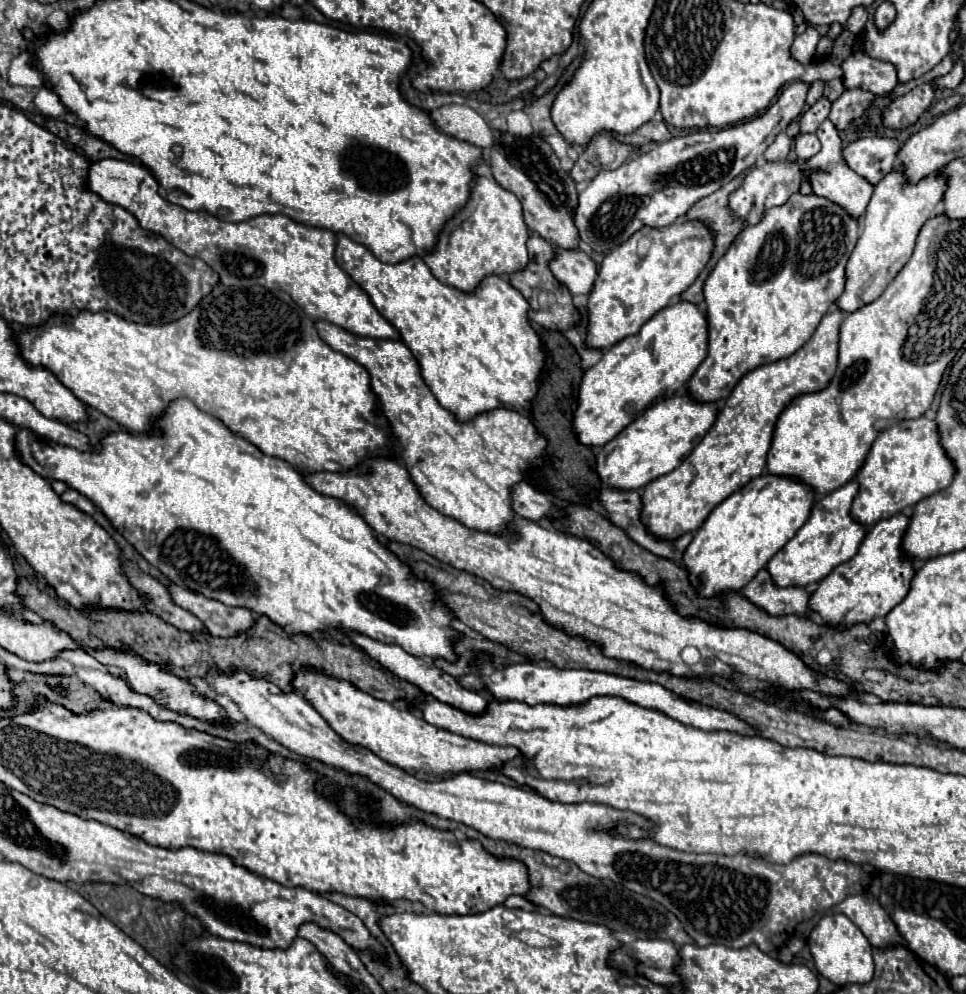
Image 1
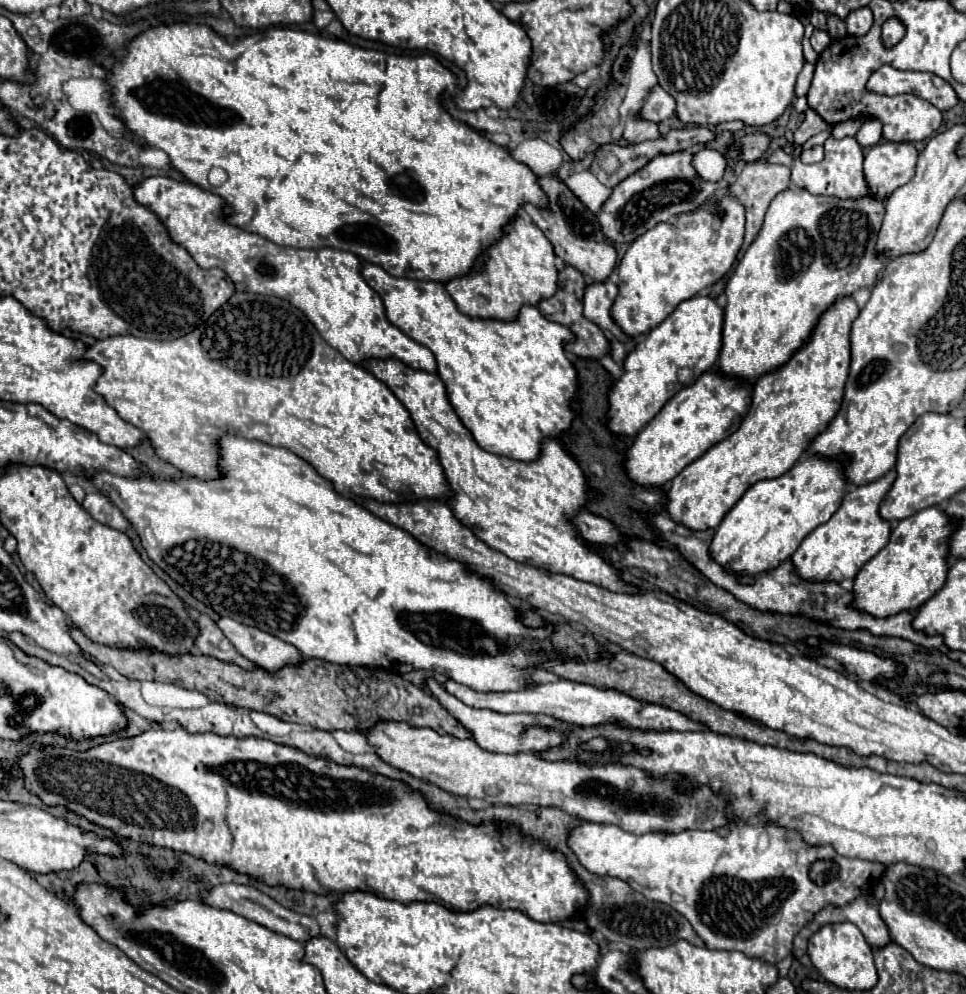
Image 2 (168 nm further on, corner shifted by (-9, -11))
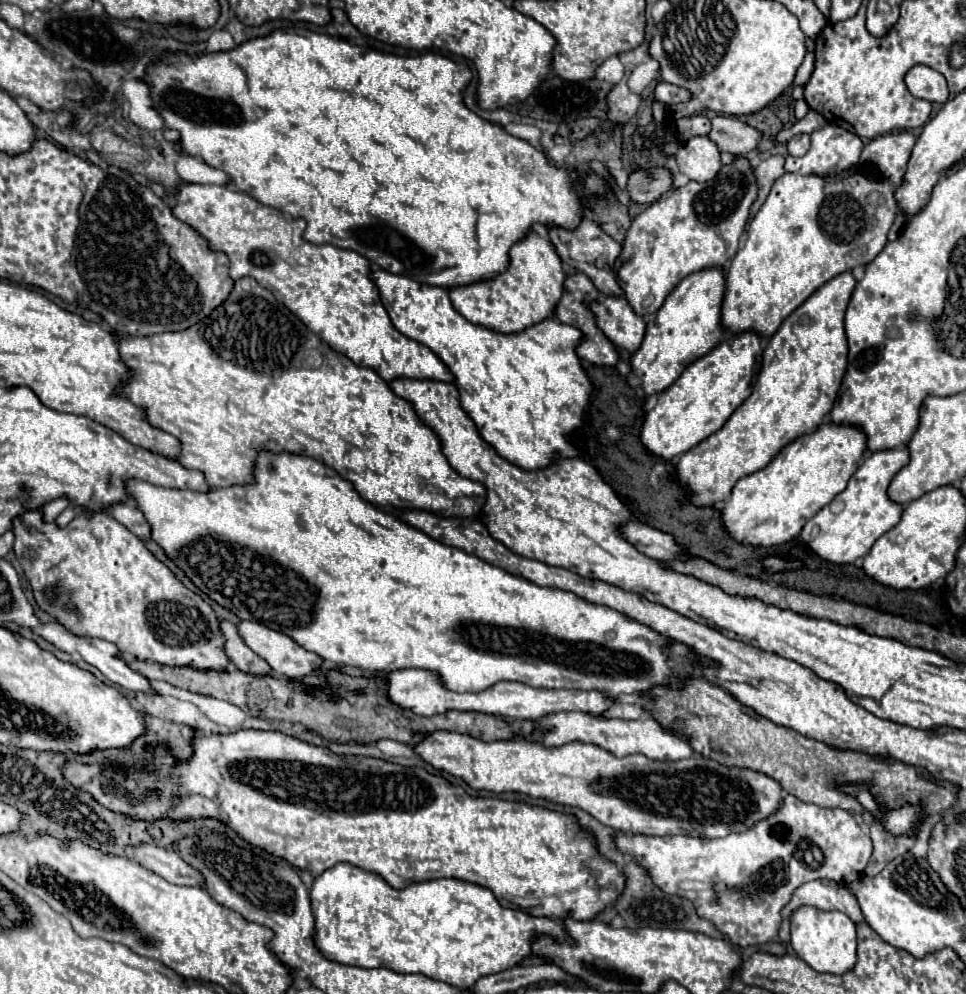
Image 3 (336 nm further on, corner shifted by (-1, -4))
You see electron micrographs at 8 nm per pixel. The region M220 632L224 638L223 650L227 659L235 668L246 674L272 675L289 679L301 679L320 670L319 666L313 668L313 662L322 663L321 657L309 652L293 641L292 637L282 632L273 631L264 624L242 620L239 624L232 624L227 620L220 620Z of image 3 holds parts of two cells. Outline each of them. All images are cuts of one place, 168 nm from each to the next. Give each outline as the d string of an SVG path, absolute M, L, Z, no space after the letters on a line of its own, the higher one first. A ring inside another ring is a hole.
M220 620L219 628L224 638L223 650L227 655L227 659L235 668L252 675L273 674L271 666L243 642L236 624L232 624L227 620Z
M245 620L237 624L237 631L247 647L271 666L276 677L301 679L320 670L319 666L313 668L313 662L320 665L321 657L305 650L282 632Z

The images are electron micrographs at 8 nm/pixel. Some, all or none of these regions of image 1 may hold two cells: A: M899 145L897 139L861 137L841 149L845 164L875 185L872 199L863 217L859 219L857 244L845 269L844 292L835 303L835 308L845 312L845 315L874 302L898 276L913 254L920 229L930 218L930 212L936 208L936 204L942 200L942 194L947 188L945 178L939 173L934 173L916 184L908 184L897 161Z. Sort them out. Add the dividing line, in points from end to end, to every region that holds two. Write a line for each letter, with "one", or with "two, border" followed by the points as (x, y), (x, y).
A: two, border (898, 165), (886, 175), (874, 184)

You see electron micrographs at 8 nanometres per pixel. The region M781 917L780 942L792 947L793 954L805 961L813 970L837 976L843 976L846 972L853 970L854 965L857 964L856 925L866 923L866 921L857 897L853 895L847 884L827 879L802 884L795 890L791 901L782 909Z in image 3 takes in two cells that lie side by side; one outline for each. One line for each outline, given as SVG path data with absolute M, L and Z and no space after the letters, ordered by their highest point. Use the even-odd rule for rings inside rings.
M813 880L795 890L791 901L781 911L780 942L790 945L790 918L801 906L813 906L823 911L839 911L847 914L856 925L866 923L857 897L847 884L831 880Z
M801 906L790 918L790 947L794 955L819 973L843 976L857 964L856 924L847 914Z

